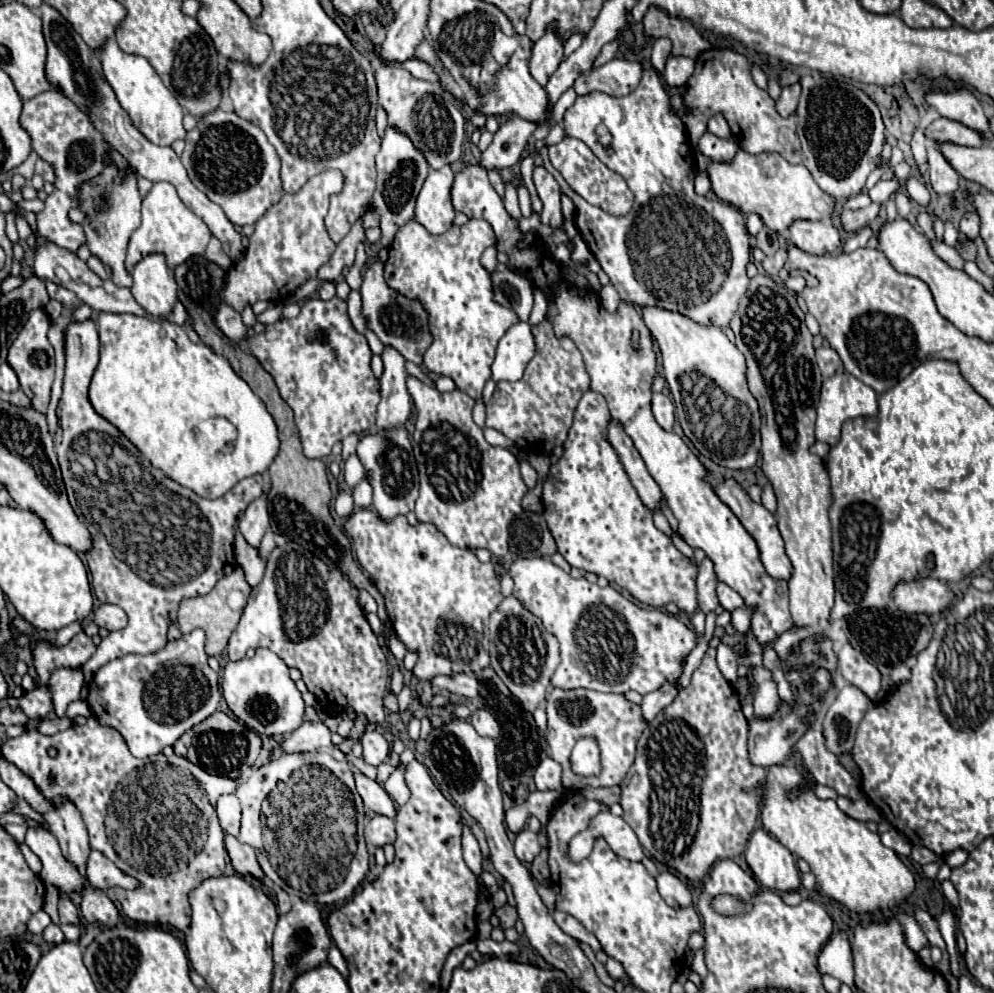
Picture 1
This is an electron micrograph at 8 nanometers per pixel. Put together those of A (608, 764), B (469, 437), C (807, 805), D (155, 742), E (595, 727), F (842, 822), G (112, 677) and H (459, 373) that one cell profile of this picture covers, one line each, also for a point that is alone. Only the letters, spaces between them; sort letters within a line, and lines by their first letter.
A E
B
C F
D G
H

